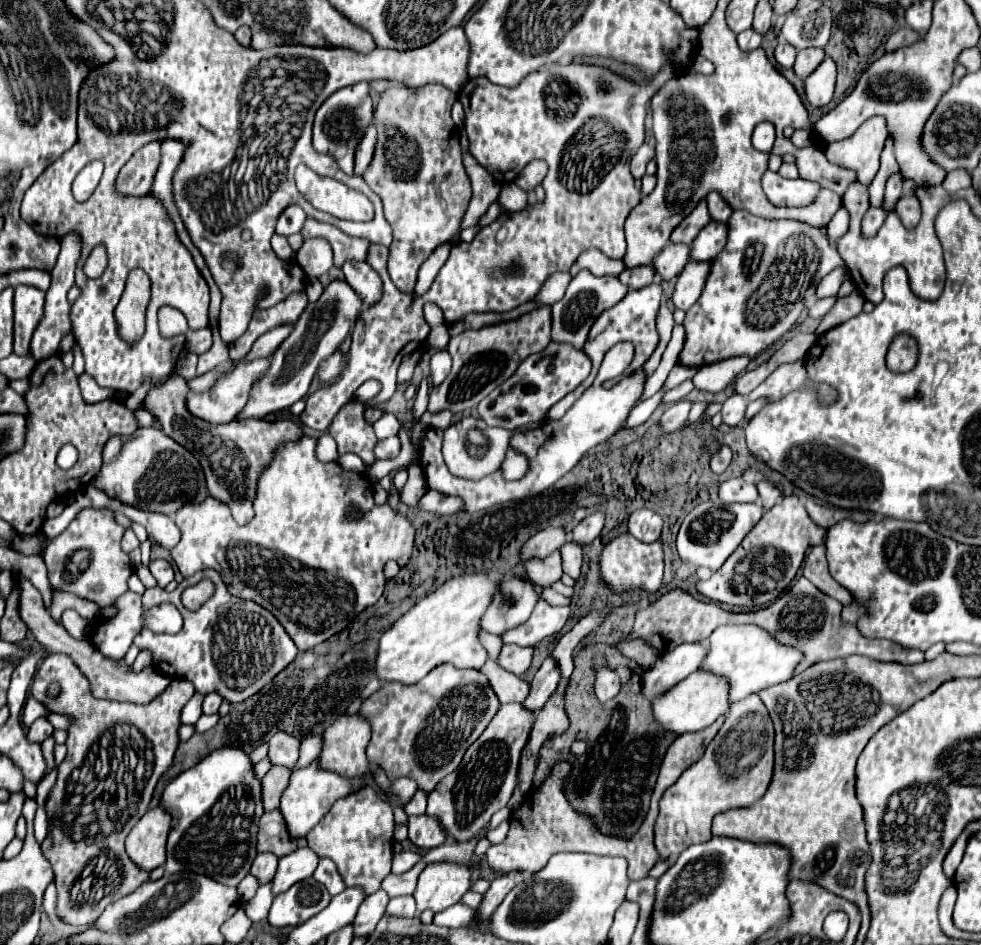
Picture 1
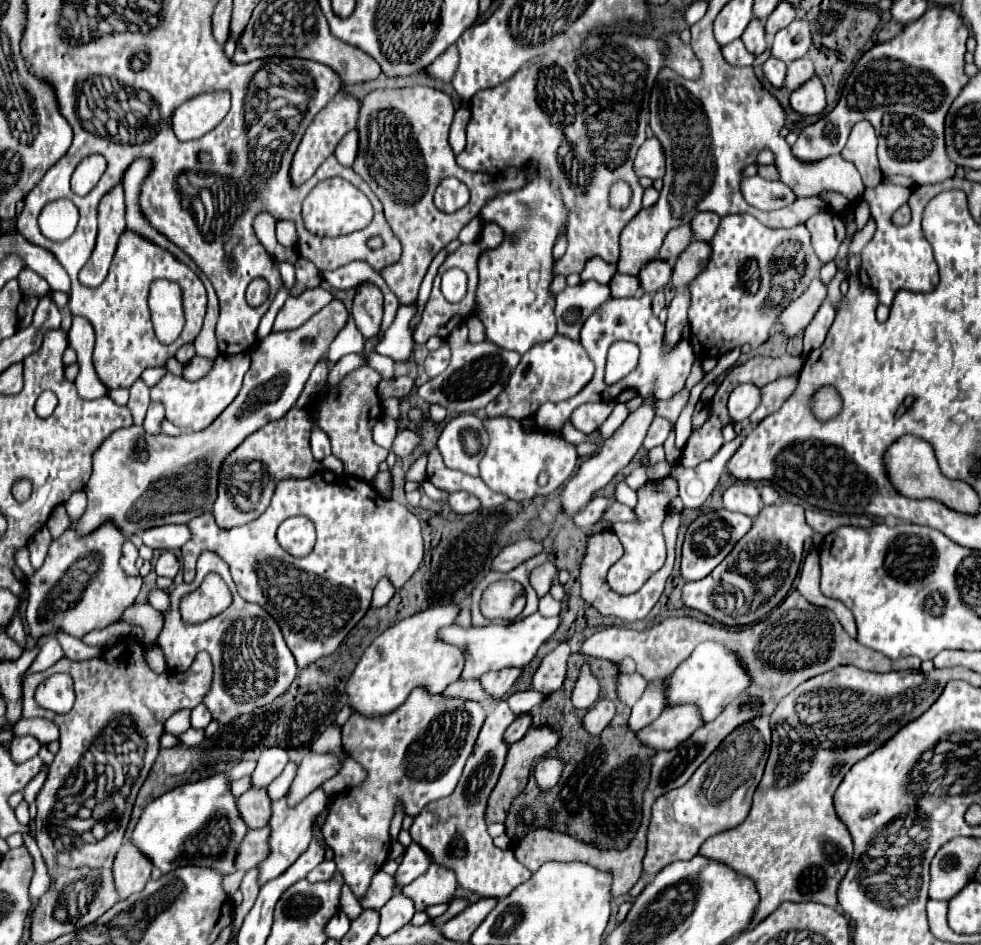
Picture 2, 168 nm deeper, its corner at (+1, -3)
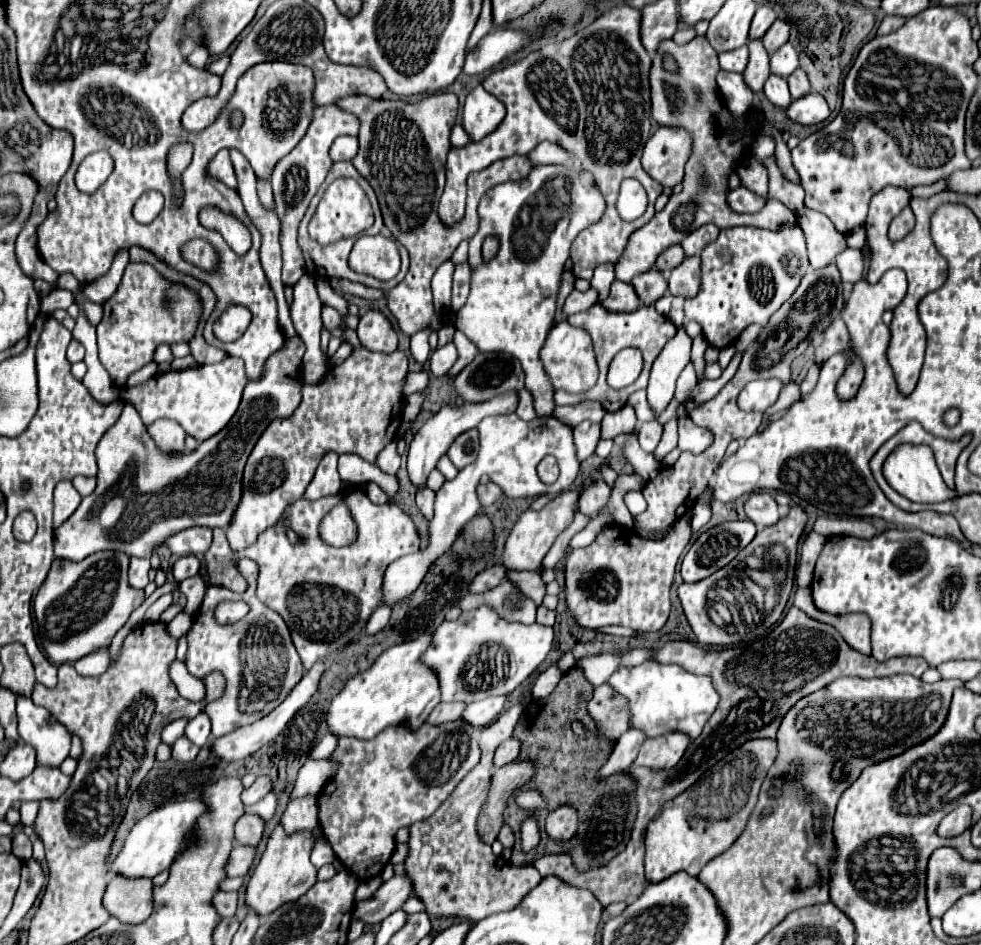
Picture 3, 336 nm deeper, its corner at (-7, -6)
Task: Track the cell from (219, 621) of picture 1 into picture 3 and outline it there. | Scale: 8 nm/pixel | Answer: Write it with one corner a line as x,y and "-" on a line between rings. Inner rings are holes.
241,558
237,560
237,570
247,580
247,590
233,592
225,586
207,586
203,604
197,610
193,626
187,634
189,650
185,656
185,664
189,674
203,678
213,670
219,670
227,680
225,694
217,700
217,706
205,708
205,714
211,718
213,738
221,738
241,726
253,724
255,720
275,710
285,700
285,694
289,694
289,690
293,690
293,686
305,674
299,654
291,642
287,624
277,612
267,608
255,596
257,564
249,558
-
221,600
243,600
249,604
251,610
237,624
221,626
213,618
213,610

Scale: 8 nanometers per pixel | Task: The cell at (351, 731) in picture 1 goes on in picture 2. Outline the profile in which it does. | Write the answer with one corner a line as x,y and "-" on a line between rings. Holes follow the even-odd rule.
307,753
305,759
301,761
297,773
295,773
295,779
293,779
289,791
287,791
289,807
295,807
311,791
315,791
323,781
327,781
329,777
339,773
345,759
347,759
347,755
343,759
337,759
335,755

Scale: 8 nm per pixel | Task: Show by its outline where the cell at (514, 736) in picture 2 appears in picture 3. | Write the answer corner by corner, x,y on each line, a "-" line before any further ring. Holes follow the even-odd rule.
517,738
505,740
495,752
495,766
505,766
505,764
513,762
519,752
521,752
521,742
517,742

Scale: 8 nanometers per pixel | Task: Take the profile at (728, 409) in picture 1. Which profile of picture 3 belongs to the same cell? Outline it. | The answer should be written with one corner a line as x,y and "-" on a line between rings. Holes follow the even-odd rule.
771,378
771,380
753,380
749,382
741,394
739,394
739,406
745,412
765,412
769,406
775,404
777,396
781,390
781,382

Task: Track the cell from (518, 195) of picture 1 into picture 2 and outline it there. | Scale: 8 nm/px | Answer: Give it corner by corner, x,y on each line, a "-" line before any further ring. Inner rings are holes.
537,173
533,179
527,181
527,185
523,189
501,193
501,195
489,199
483,205
479,217
481,217
481,225
497,223
503,229
505,237
497,249
485,251
479,259
479,283
477,283
477,291
475,291
477,309
475,309
473,317
481,319
487,341
491,341
507,351
517,351
519,355
523,355
539,341
549,341
557,333
555,331
555,315
553,315
555,295
549,289
551,281
553,281
553,265
555,265
551,249
567,225
567,209
563,205
561,195
551,189
549,177

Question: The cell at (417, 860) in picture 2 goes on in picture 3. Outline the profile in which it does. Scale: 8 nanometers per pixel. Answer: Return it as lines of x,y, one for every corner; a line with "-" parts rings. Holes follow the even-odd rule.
409,874
393,876
391,880
383,882
383,886
379,888
379,892
373,898
357,902
353,916
361,918
365,924
371,924
371,926
379,924
389,914
399,910
411,894
413,894
413,882
411,882

